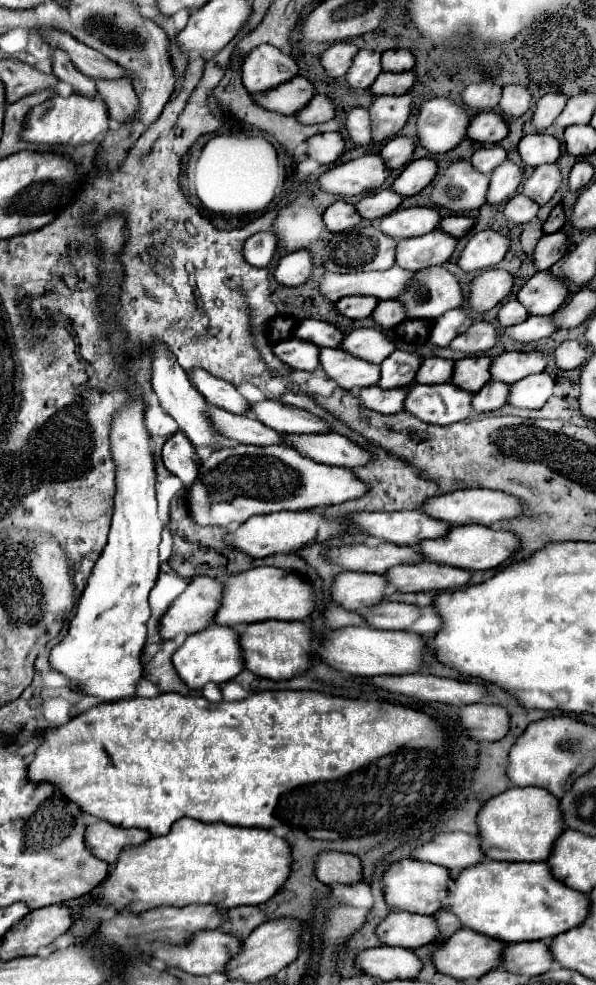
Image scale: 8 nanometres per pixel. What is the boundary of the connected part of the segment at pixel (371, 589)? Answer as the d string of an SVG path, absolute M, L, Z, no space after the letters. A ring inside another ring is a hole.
M342 571L332 581L332 601L348 611L358 611L360 607L372 607L384 599L386 579L384 575Z

